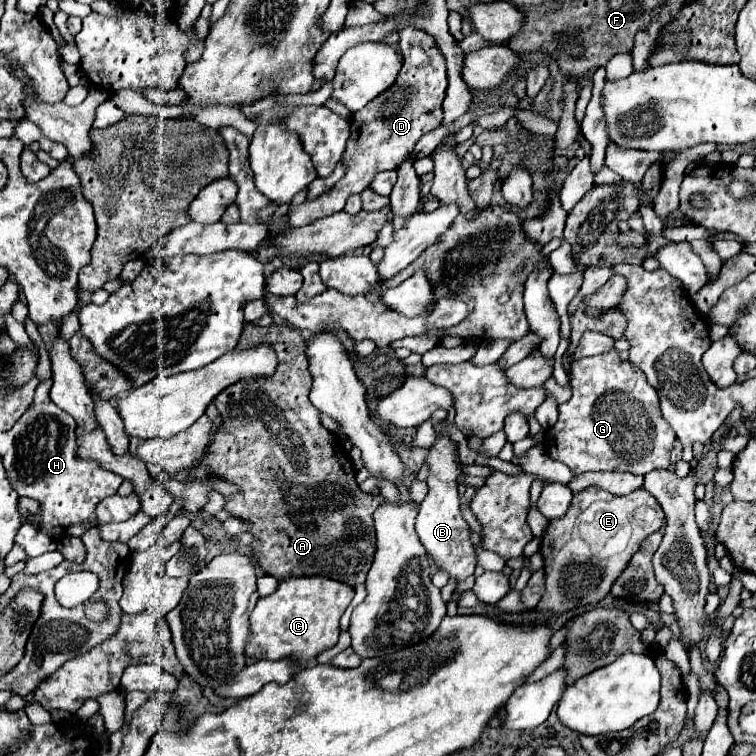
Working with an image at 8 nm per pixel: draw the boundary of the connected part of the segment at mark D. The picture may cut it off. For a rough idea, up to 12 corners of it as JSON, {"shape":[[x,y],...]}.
{"shape":[[400,32],[390,90],[350,112],[346,174],[290,226],[340,212],[440,126],[446,60]]}

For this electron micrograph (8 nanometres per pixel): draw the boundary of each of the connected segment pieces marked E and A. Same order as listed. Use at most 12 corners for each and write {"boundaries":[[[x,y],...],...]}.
{"boundaries":[[[590,486],[542,536],[540,610],[598,604],[664,510]],[[306,342],[214,398],[202,458],[260,568],[366,582],[382,502],[308,400]]]}

